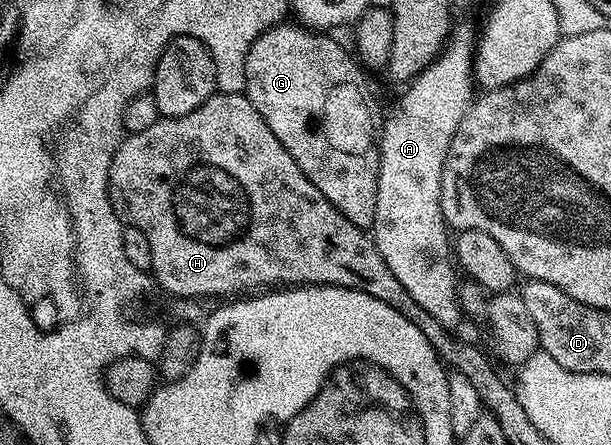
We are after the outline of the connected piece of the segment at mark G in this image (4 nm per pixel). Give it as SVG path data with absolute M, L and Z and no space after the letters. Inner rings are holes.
M281 23L275 25L273 29L264 30L258 40L250 47L250 55L246 55L246 87L244 88L244 93L250 99L250 103L254 103L258 115L262 115L262 119L266 119L266 127L270 127L270 131L274 131L278 143L282 143L282 147L286 147L286 151L290 151L294 163L298 163L298 167L302 167L306 179L310 179L310 183L314 183L314 187L318 187L318 191L322 191L322 195L326 195L326 199L330 199L330 203L334 203L334 207L338 207L338 211L342 211L342 215L346 215L346 219L350 219L350 223L354 223L359 229L367 230L374 219L374 203L378 195L382 113L380 117L380 109L376 106L376 97L372 94L372 89L368 86L367 79L364 78L366 76L365 70L358 64L357 58L349 50L348 54L332 38L335 36L324 31L305 29L299 23L288 24Z

